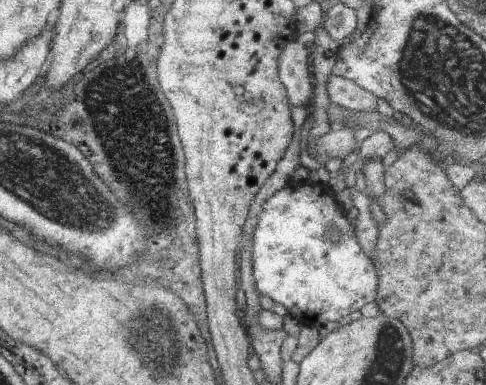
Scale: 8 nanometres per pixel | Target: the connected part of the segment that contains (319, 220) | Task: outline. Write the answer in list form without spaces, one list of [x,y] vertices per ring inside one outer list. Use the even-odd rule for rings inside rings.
[[[317,181],[296,186],[285,185],[264,203],[253,242],[250,243],[253,245],[255,266],[252,276],[258,292],[282,304],[302,326],[320,327],[326,322],[338,322],[375,300],[379,288],[378,268],[360,246],[357,236],[352,232],[351,219],[338,206],[332,189],[320,188]],[[330,224],[338,226],[342,232],[342,238],[336,244],[324,240]]]

